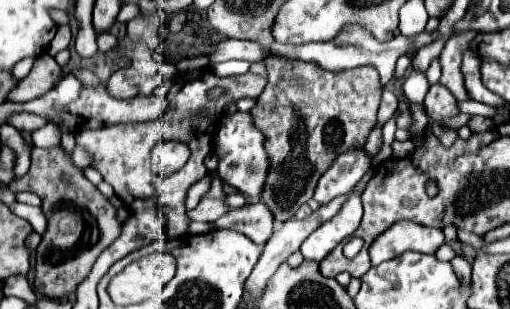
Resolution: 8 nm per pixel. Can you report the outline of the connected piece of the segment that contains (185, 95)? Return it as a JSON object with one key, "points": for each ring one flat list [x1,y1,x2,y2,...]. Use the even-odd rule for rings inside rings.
{"points":[[193,69,179,73,167,95,167,111,159,119,145,123,135,124,115,124,111,127,101,127,101,129,87,129,75,135,77,145,83,145,83,149,91,157,93,169,97,169,103,179,114,189,117,196,125,203,125,206,133,212,140,212,149,207,161,207,161,211,169,219,169,237,179,237,187,233,187,215,185,215,185,197,187,189,205,177,207,167,205,167,205,157,213,151,213,129,215,129,215,119,225,113,225,107,229,101,237,101,241,97,257,97,259,91,265,87,265,79,257,75,231,75,231,77,219,77,215,73,205,73,205,69],[213,87,223,87,225,95,219,97,217,101,207,97,207,91],[163,137,167,139,181,139,191,147,191,157,181,167,177,173,171,177,161,177,153,175,150,167,150,153,153,145,161,141]]}

